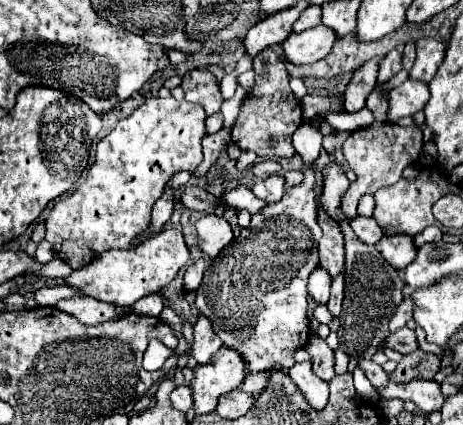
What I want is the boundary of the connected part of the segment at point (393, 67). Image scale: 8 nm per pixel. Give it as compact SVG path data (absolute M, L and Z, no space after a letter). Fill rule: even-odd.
M390 51L382 63L380 63L380 71L378 71L378 81L388 81L392 75L396 75L402 69L402 53L400 51Z

